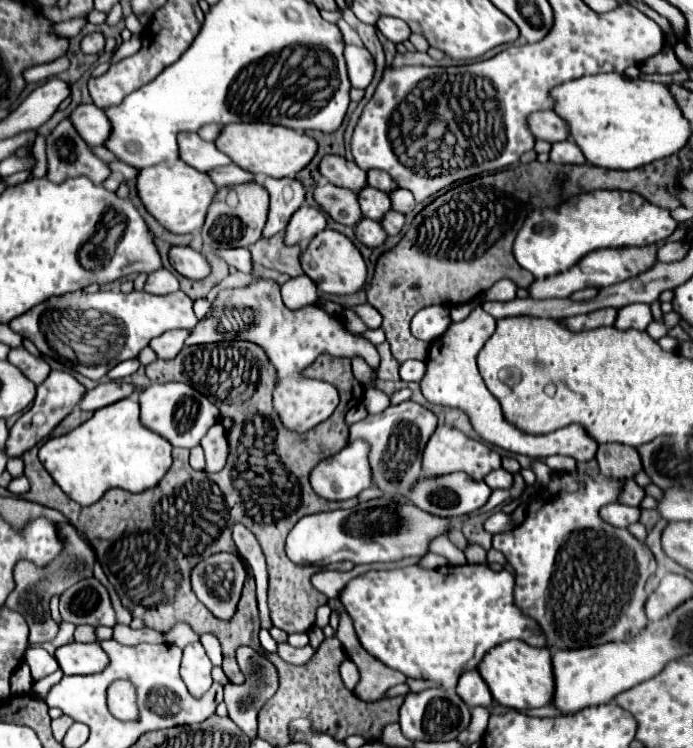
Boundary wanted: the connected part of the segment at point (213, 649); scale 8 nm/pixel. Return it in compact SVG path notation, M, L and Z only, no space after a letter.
M204 634L200 641L213 666L221 666L221 646L218 639L213 634Z

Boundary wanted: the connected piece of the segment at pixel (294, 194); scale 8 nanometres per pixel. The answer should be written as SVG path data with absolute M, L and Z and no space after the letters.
M267 178L263 184L271 196L269 218L263 230L263 238L271 238L285 230L291 216L305 202L305 188L295 178Z

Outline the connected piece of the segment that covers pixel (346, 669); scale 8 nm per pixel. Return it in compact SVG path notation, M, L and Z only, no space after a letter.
M349 658L341 664L341 678L343 678L343 682L345 682L345 686L347 686L349 690L353 690L355 684L357 684L357 680L359 680L357 666L355 666Z

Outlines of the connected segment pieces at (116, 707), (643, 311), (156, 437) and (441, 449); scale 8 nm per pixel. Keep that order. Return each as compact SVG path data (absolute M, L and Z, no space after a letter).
M117 680L107 690L107 704L110 713L123 722L133 722L137 714L135 686L127 680Z
M629 304L619 310L615 328L617 330L645 330L653 322L649 304Z
M123 398L97 410L73 432L49 438L39 448L39 460L69 498L81 506L91 506L109 488L143 492L157 486L171 468L171 450L169 440L141 424L139 402L135 398Z
M441 424L437 426L437 430L433 432L425 452L423 452L423 468L425 468L425 476L441 476L445 472L467 472L469 476L473 476L475 480L483 480L483 476L495 468L501 466L501 456L491 450L489 446L471 440L469 436L465 436L461 430Z

